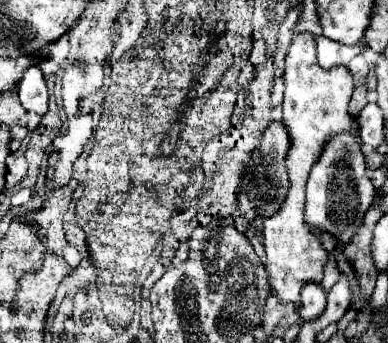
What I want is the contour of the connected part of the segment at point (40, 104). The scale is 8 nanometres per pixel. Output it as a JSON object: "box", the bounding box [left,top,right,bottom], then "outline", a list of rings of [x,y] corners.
{"box":[17,66,47,114],"outline":[[[29,66],[17,84],[17,94],[25,110],[45,114],[47,112],[47,86],[39,66]]]}

